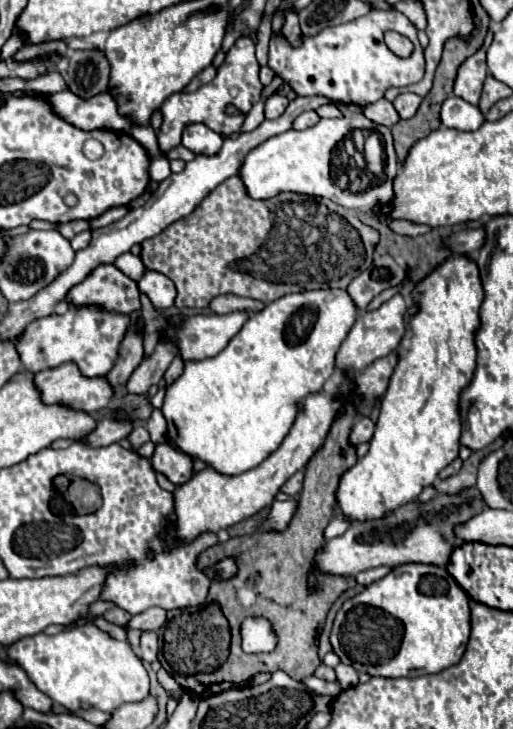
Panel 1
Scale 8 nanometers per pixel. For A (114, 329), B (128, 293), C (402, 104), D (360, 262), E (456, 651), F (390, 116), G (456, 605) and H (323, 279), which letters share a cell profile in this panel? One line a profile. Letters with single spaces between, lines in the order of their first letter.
A
B
C
D H
E G
F

